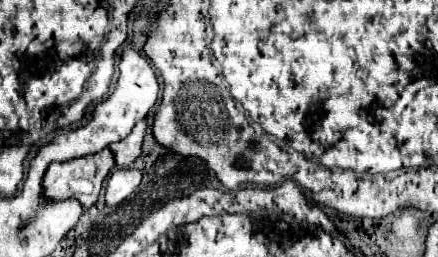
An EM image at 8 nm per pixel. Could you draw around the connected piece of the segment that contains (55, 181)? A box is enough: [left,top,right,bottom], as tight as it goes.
[43,148,115,208]

